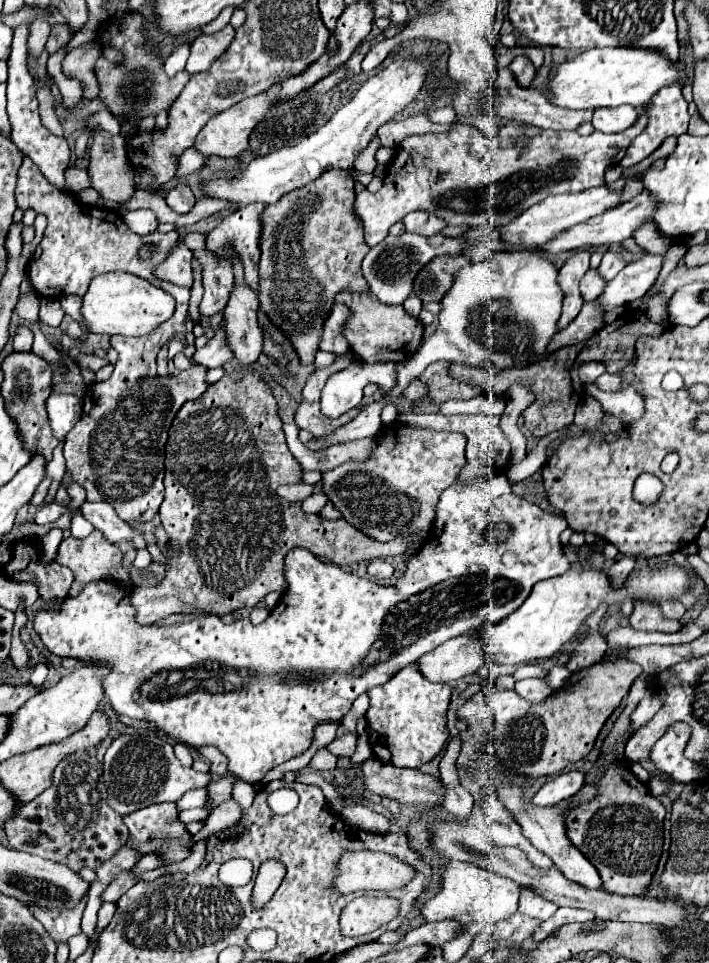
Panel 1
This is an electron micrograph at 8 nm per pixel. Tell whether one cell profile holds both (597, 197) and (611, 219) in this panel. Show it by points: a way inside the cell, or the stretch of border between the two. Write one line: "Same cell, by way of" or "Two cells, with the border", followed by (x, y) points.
Two cells, with the border (557, 235), (561, 234), (561, 231), (568, 230), (569, 227), (587, 222), (590, 218), (603, 214), (606, 210), (619, 205)

